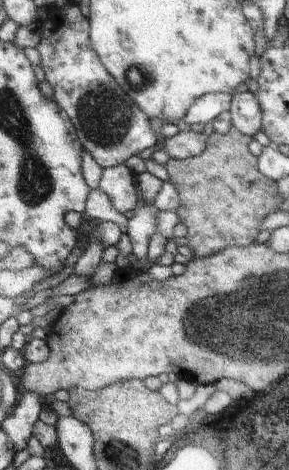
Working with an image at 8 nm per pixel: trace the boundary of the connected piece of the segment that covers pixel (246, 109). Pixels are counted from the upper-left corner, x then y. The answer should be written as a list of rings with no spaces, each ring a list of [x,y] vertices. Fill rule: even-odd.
[[[249,91],[232,95],[232,122],[241,133],[253,137],[262,129],[263,111],[256,94]]]

